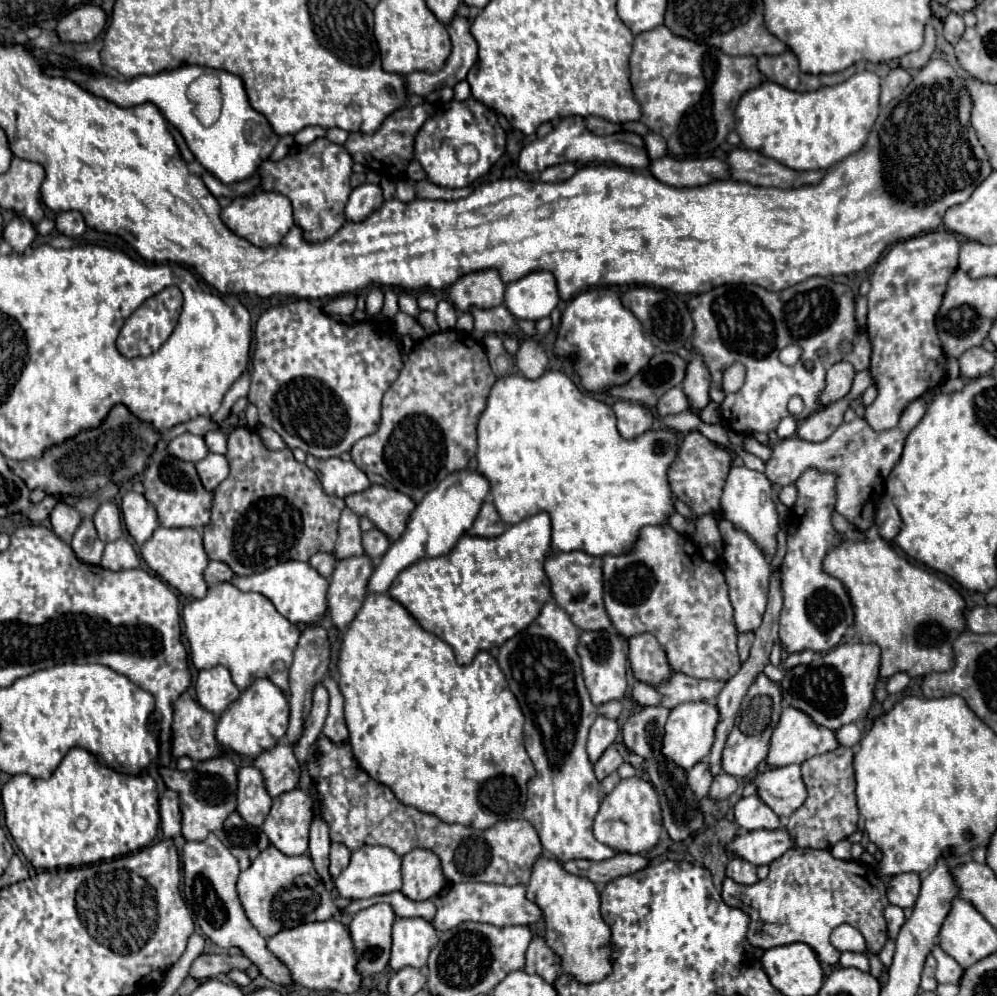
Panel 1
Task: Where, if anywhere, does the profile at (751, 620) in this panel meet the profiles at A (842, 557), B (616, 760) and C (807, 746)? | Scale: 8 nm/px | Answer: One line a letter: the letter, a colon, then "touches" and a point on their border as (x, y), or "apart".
A: apart
B: apart
C: apart

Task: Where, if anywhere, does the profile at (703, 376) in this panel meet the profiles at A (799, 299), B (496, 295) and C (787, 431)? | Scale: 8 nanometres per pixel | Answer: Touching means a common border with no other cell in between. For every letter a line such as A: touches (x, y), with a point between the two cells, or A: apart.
A: touches (704, 365)
B: apart
C: apart

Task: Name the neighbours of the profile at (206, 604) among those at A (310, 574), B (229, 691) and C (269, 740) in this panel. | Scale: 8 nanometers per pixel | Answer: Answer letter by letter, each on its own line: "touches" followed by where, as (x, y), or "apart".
A: touches (269, 600)
B: touches (227, 670)
C: touches (269, 680)

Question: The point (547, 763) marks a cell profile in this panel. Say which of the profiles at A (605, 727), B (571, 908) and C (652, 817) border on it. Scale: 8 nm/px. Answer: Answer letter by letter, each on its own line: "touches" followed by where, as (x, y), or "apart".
A: touches (586, 743)
B: touches (553, 857)
C: touches (593, 831)

